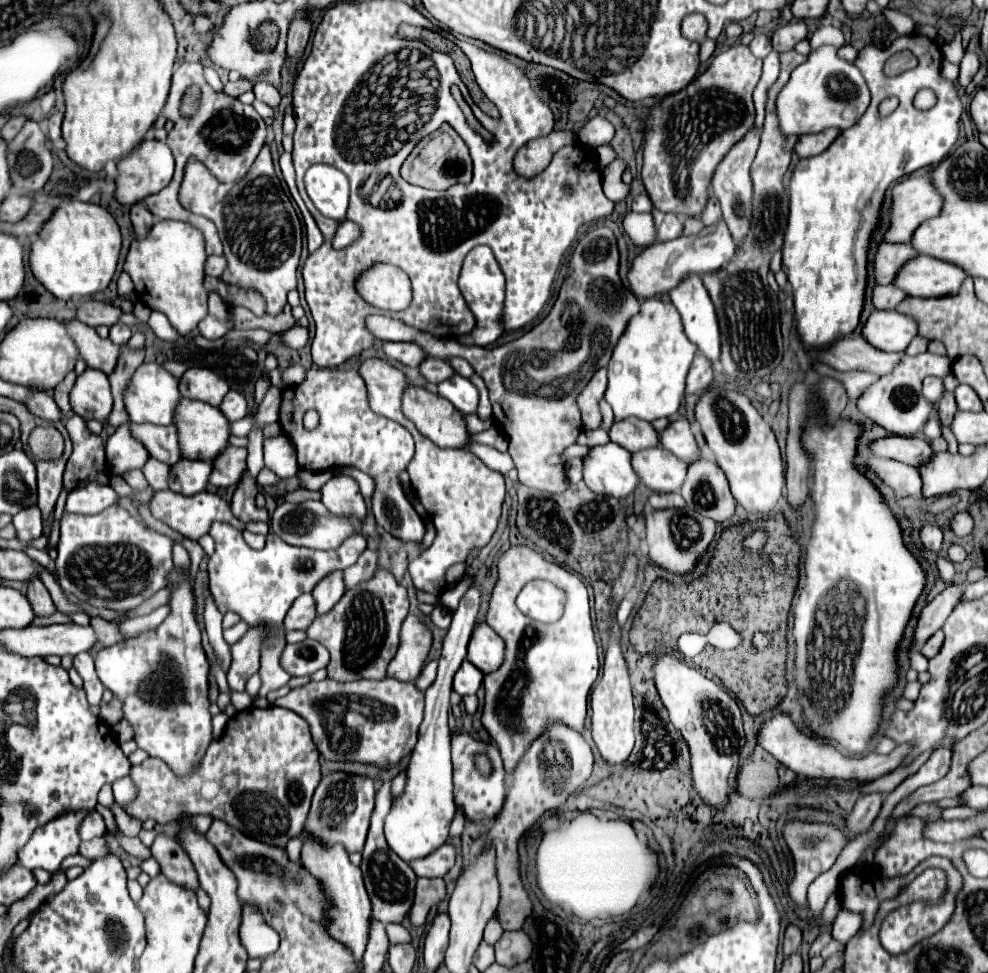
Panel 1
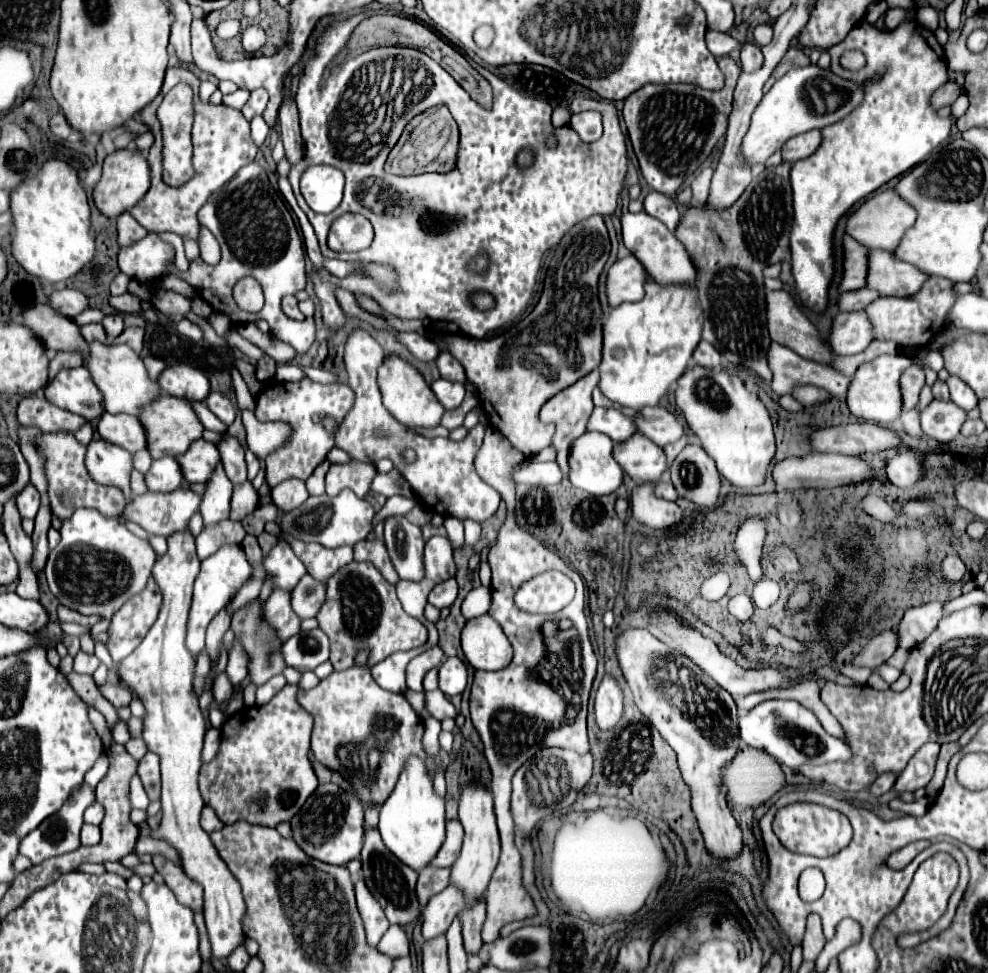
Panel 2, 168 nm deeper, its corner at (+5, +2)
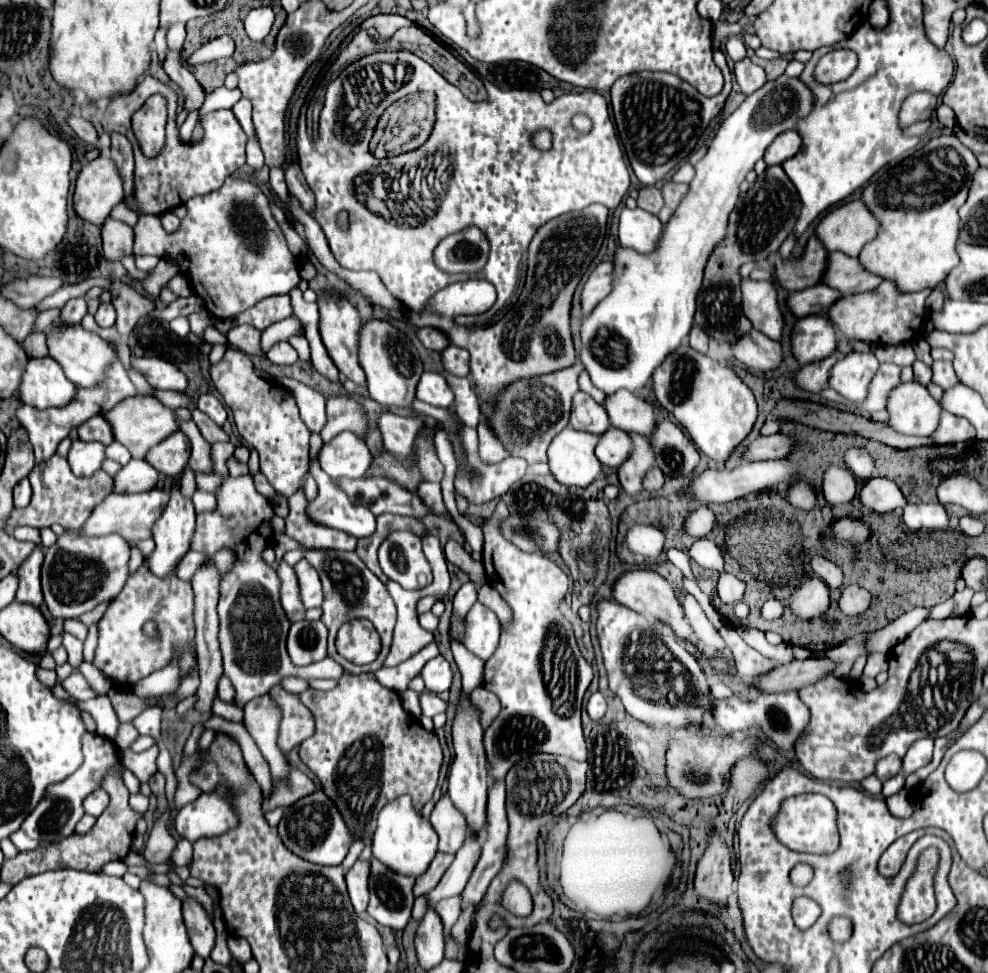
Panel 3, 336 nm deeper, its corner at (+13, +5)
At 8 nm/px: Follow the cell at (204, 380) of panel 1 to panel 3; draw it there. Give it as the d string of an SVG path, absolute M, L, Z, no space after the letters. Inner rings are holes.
M134 357L130 367L146 377L146 381L154 389L172 389L172 391L186 391L188 381L186 375L176 369L172 363L158 359L158 357Z

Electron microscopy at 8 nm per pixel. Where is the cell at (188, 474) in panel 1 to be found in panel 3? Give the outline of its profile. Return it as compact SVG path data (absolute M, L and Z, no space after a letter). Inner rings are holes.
M130 459L128 465L124 465L114 475L114 493L138 493L152 489L158 479L158 471L150 467L146 461Z

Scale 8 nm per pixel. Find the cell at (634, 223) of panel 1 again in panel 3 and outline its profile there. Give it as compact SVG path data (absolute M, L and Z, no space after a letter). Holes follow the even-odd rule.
M636 207L622 209L620 213L620 245L636 249L640 253L648 253L656 249L658 237L662 231L662 223L656 215Z

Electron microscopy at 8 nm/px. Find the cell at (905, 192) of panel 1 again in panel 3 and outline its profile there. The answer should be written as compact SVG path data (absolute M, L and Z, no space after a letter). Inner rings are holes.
M854 199L826 213L814 235L822 241L826 251L842 251L856 257L864 243L876 237L876 231L878 223L872 213L864 207L864 203L860 203L860 199Z

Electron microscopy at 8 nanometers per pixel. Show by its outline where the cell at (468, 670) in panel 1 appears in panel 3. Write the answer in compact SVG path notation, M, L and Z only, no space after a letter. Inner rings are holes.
M442 655L430 659L430 661L422 667L420 677L422 677L424 683L426 683L426 689L432 691L432 693L444 693L444 691L450 689L450 683L452 683L450 665L448 665L448 661L446 661Z

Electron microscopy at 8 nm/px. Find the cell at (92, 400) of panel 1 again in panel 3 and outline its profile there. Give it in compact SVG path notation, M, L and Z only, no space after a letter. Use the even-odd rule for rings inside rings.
M52 357L30 359L22 375L20 401L36 409L60 407L72 399L74 383L64 377L64 371Z

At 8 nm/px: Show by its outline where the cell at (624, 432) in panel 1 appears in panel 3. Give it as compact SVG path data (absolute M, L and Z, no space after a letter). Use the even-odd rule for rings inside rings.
M578 391L572 399L570 427L580 429L580 431L588 431L588 433L594 433L594 435L602 435L610 427L608 413L588 393Z

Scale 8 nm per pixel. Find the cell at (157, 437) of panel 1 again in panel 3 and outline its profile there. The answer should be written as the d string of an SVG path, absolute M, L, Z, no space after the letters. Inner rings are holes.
M100 415L88 419L88 421L84 421L84 423L80 425L80 427L78 427L78 437L80 437L82 441L98 441L98 443L102 443L102 445L108 445L108 443L114 441L110 425L108 425Z

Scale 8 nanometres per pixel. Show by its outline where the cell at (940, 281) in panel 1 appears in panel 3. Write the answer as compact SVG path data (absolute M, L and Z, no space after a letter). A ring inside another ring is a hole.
M836 251L828 255L822 283L828 287L834 287L842 295L872 291L872 287L880 285L880 281L882 281L880 277L864 271L864 267L860 267L858 259L840 255Z

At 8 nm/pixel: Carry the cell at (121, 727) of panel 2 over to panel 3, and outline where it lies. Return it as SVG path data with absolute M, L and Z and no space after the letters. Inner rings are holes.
M100 695L96 699L88 699L88 701L77 701L72 703L78 709L86 709L88 713L92 713L92 717L96 719L98 725L98 735L104 735L106 739L114 739L120 727L120 721L110 705L108 695Z

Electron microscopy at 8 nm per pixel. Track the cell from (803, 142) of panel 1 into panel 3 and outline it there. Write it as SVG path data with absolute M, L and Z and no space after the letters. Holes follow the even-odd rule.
M784 131L780 133L766 149L764 153L764 161L766 165L780 165L786 159L790 159L792 155L796 155L796 151L800 149L800 135L796 131Z

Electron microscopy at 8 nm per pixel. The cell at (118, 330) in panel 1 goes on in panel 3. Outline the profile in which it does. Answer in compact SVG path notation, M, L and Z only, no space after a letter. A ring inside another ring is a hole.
M100 303L96 311L96 323L100 327L112 327L116 323L116 313L114 313L112 303Z

